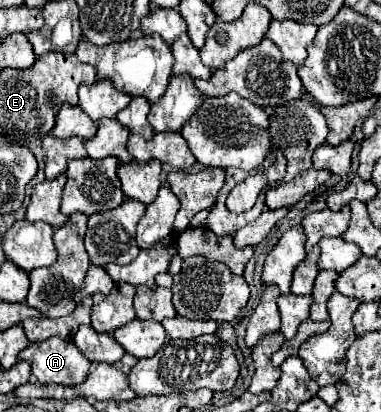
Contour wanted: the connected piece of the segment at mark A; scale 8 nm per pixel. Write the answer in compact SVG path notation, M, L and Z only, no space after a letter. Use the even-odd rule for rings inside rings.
M48 338L44 342L30 344L18 354L18 358L30 362L38 384L76 386L84 382L92 364L82 356L72 340L60 338Z

